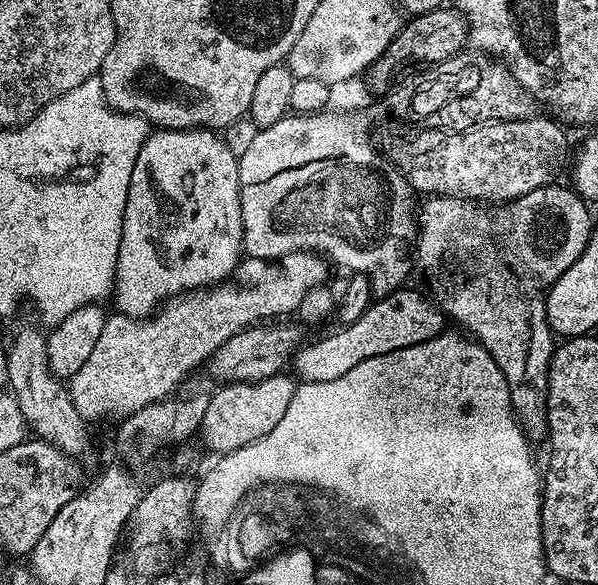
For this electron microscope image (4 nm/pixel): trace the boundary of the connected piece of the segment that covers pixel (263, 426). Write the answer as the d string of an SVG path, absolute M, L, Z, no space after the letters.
M288 373L271 375L253 383L226 383L217 386L212 392L206 417L202 417L200 431L203 446L209 452L227 453L266 437L266 433L270 433L270 429L282 421L282 413L286 413L286 408L290 406L290 397L294 397L297 386L297 380Z

